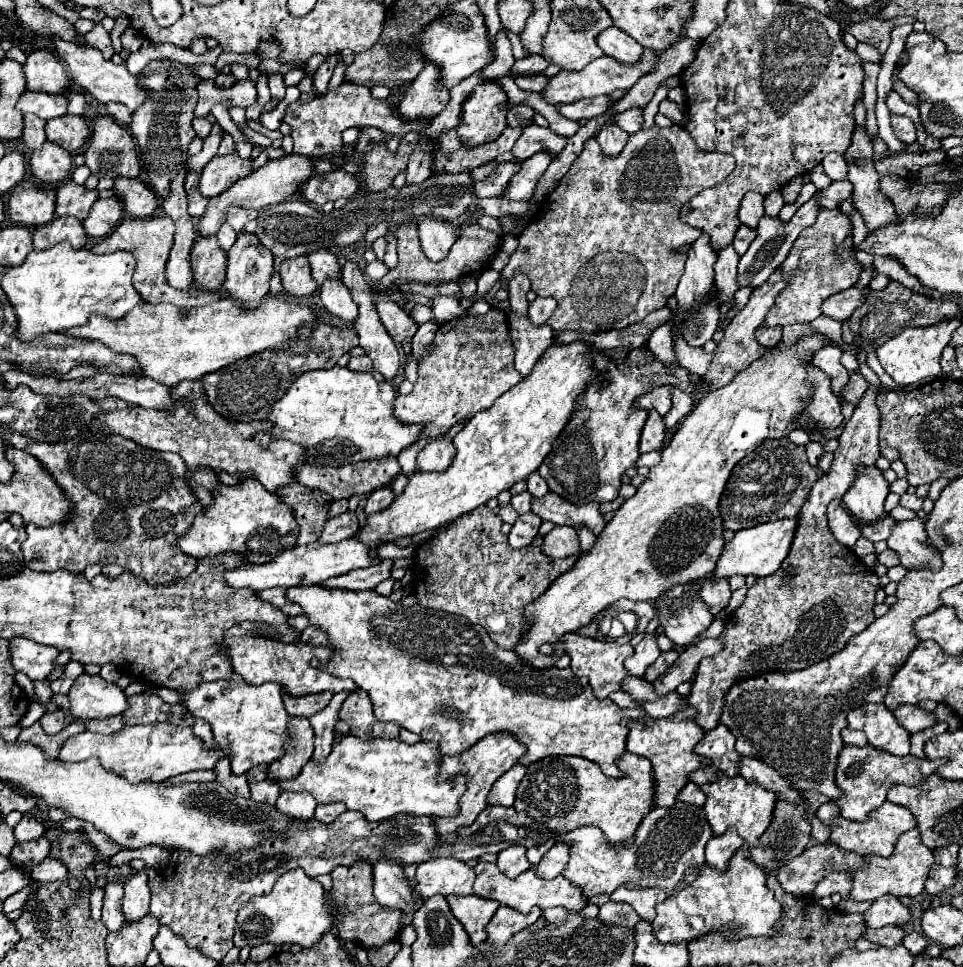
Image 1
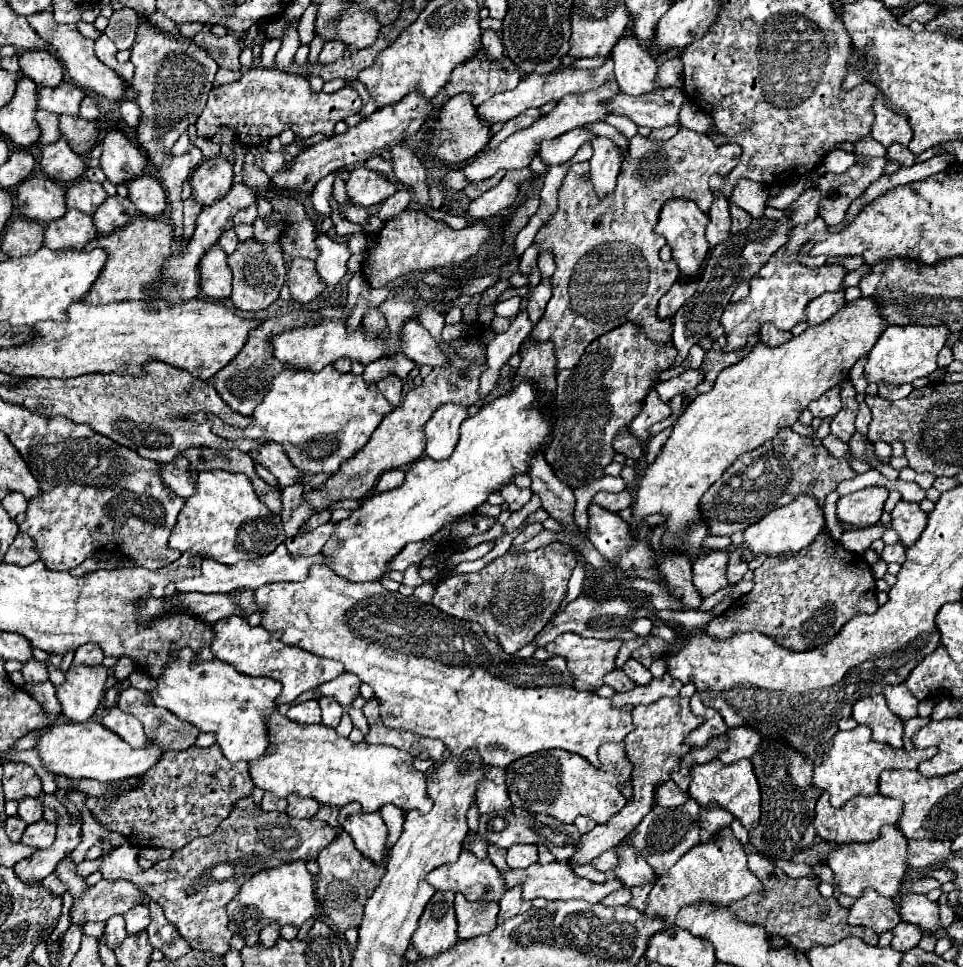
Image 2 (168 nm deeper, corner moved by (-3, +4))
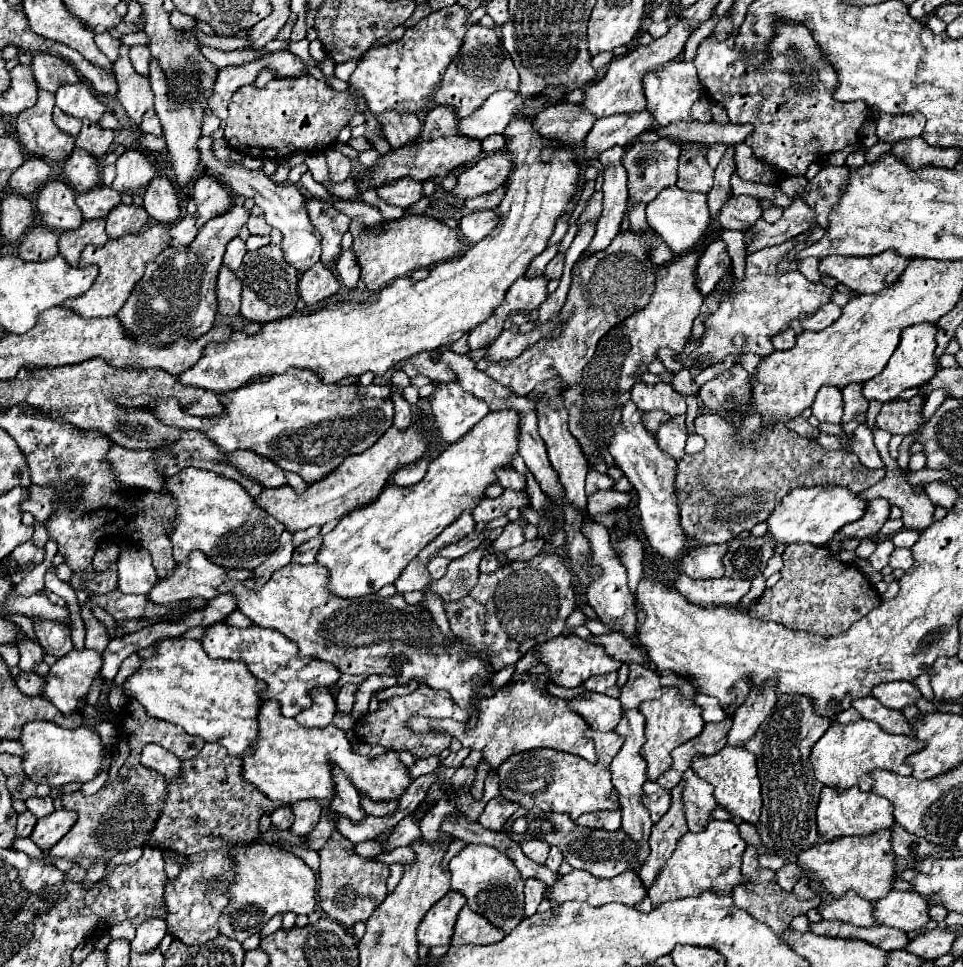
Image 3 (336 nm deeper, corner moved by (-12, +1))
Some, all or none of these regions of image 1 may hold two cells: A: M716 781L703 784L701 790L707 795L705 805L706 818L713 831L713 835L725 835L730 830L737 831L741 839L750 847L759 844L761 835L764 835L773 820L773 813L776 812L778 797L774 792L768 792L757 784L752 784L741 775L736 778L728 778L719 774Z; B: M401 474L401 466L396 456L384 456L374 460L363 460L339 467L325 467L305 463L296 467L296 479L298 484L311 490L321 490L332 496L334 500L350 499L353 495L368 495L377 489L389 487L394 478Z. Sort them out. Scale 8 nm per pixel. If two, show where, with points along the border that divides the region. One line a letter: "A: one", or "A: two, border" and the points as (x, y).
A: one
B: one

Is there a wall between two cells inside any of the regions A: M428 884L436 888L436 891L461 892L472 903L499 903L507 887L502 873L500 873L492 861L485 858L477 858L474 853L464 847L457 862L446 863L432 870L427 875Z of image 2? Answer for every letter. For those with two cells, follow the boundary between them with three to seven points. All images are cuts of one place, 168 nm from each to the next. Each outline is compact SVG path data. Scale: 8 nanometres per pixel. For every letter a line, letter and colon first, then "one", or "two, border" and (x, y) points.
A: one

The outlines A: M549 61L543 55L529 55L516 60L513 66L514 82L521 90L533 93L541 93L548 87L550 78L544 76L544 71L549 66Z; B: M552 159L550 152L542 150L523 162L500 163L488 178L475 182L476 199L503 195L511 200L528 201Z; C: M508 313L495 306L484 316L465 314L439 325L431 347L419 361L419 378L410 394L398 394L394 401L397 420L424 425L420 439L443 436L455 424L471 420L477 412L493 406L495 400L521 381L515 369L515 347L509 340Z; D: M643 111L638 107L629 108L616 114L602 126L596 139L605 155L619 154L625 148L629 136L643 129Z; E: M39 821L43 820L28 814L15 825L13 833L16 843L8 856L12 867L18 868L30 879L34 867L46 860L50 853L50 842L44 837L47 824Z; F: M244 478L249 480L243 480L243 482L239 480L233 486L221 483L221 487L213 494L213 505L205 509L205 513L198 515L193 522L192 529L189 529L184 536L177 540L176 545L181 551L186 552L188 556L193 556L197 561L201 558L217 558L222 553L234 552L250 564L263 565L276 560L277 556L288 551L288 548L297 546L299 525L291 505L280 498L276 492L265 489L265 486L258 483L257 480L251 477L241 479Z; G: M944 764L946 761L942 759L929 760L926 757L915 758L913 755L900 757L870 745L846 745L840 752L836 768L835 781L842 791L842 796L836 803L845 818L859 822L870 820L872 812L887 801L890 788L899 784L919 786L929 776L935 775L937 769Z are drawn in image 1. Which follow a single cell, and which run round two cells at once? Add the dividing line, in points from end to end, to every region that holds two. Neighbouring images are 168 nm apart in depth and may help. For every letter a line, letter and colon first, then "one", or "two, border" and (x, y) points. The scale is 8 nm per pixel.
A: two, border (541, 74), (527, 75), (513, 75)
B: two, border (520, 162), (518, 170), (512, 176), (502, 194)
C: one
D: two, border (605, 124), (614, 121), (630, 134)
E: two, border (43, 837), (29, 840), (16, 843)
F: one
G: one

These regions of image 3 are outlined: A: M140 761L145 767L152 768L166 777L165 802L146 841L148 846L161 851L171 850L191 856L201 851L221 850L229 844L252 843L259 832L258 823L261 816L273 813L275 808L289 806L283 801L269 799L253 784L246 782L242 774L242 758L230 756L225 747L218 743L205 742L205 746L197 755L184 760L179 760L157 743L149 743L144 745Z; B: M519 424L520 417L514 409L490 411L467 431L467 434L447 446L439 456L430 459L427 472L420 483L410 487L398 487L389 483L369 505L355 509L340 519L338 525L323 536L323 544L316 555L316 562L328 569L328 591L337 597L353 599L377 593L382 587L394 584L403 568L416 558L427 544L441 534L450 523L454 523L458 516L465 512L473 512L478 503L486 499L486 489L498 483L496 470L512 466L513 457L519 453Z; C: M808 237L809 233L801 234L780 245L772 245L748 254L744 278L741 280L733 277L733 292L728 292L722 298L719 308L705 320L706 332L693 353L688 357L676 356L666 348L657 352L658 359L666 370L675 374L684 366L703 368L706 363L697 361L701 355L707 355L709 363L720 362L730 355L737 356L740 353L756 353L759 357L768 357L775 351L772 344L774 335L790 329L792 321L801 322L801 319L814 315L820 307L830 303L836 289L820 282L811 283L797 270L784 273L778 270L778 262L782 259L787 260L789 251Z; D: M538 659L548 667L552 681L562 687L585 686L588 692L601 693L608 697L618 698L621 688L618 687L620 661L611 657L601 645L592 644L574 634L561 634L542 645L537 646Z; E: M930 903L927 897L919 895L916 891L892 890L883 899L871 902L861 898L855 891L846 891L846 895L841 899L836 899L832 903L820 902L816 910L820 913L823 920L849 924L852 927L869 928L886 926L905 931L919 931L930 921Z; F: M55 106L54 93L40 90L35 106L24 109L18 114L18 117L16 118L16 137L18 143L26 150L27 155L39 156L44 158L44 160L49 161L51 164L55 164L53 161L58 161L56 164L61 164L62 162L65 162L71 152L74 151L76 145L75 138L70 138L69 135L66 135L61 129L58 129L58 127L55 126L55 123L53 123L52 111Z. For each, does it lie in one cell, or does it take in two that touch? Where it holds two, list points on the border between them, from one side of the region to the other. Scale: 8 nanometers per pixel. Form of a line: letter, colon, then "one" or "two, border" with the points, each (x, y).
A: two, border (181, 760), (179, 774), (173, 778), (166, 779)
B: one
C: one
D: two, border (615, 672), (591, 676), (584, 682), (584, 685)
E: two, border (873, 902), (873, 915), (882, 925)
F: one

